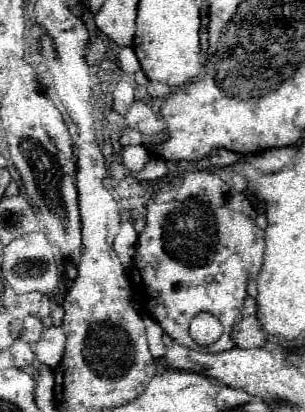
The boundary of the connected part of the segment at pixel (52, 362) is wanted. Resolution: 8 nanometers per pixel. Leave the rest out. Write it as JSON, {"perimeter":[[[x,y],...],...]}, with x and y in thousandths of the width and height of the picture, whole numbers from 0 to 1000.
{"perimeter":[[[154,794],[141,799],[128,828],[102,837],[121,876],[161,896],[187,891],[213,857],[213,808],[200,794]]]}

